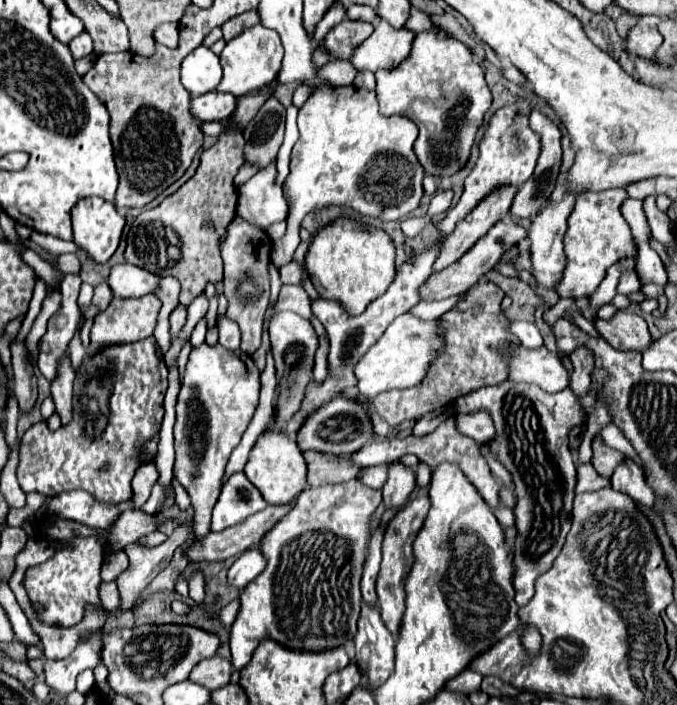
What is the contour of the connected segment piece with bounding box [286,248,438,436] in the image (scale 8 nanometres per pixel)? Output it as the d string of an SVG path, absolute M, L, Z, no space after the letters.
M424 250L422 254L416 254L410 262L406 262L398 272L396 272L396 280L390 284L390 288L386 290L386 294L382 294L380 298L376 298L360 316L348 316L344 312L344 308L334 300L326 300L319 298L311 300L311 309L313 314L320 320L322 326L326 328L328 336L330 336L330 376L326 378L326 382L322 386L318 386L314 380L310 382L310 386L306 388L306 398L302 402L302 410L286 424L286 432L290 436L296 434L296 430L300 428L300 424L304 422L304 418L318 406L322 406L324 402L328 402L334 394L346 394L350 390L354 390L356 394L356 380L352 374L354 364L362 358L362 354L382 336L382 332L386 330L386 326L400 314L408 312L414 304L418 304L418 286L432 274L432 264L436 260L438 252L436 250Z

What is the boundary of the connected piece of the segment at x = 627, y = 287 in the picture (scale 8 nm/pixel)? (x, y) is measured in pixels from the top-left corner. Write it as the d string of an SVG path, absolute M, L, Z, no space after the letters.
M634 270L626 271L622 274L620 282L617 286L617 292L624 295L629 295L634 292L641 291L641 283Z

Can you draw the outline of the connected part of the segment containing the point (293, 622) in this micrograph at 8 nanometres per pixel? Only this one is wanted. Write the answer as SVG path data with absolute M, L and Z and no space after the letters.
M358 480L342 482L336 486L308 488L300 494L296 506L264 534L260 542L262 554L266 554L266 570L250 582L240 594L240 612L230 628L232 664L236 670L250 662L250 656L260 640L272 638L288 648L296 650L322 650L344 644L354 638L356 622L360 616L360 576L366 556L366 544L370 540L370 516L382 500L380 490L372 490Z

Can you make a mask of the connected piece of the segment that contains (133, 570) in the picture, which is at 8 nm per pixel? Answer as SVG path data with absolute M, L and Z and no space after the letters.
M192 524L176 526L174 534L166 542L162 542L160 546L154 546L154 548L144 548L138 544L124 546L124 552L129 559L129 567L116 580L120 606L114 612L110 612L110 616L118 616L118 614L134 608L134 604L140 598L140 594L144 592L144 588L170 564L174 550L180 544L184 544L190 528L192 528Z

